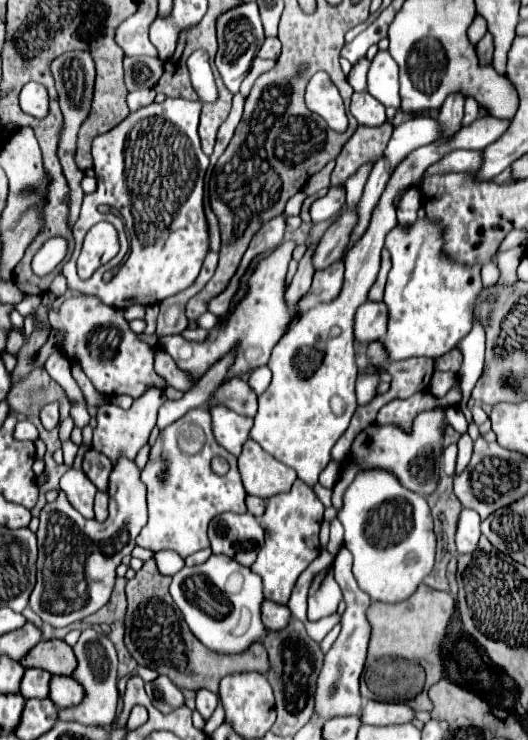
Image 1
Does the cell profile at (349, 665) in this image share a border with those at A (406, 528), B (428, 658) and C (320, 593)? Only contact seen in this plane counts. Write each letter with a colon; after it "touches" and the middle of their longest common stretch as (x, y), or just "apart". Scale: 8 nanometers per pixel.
A: touches (353, 573)
B: touches (368, 640)
C: touches (337, 582)

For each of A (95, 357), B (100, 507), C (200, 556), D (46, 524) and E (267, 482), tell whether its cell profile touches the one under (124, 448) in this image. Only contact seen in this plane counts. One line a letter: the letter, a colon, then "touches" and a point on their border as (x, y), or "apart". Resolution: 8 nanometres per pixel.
A: touches (148, 389)
B: apart
C: apart
D: touches (124, 457)
E: apart

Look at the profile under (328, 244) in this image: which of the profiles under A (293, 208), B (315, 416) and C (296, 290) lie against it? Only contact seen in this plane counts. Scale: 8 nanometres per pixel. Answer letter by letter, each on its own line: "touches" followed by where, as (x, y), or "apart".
A: apart
B: touches (346, 252)
C: touches (312, 258)

